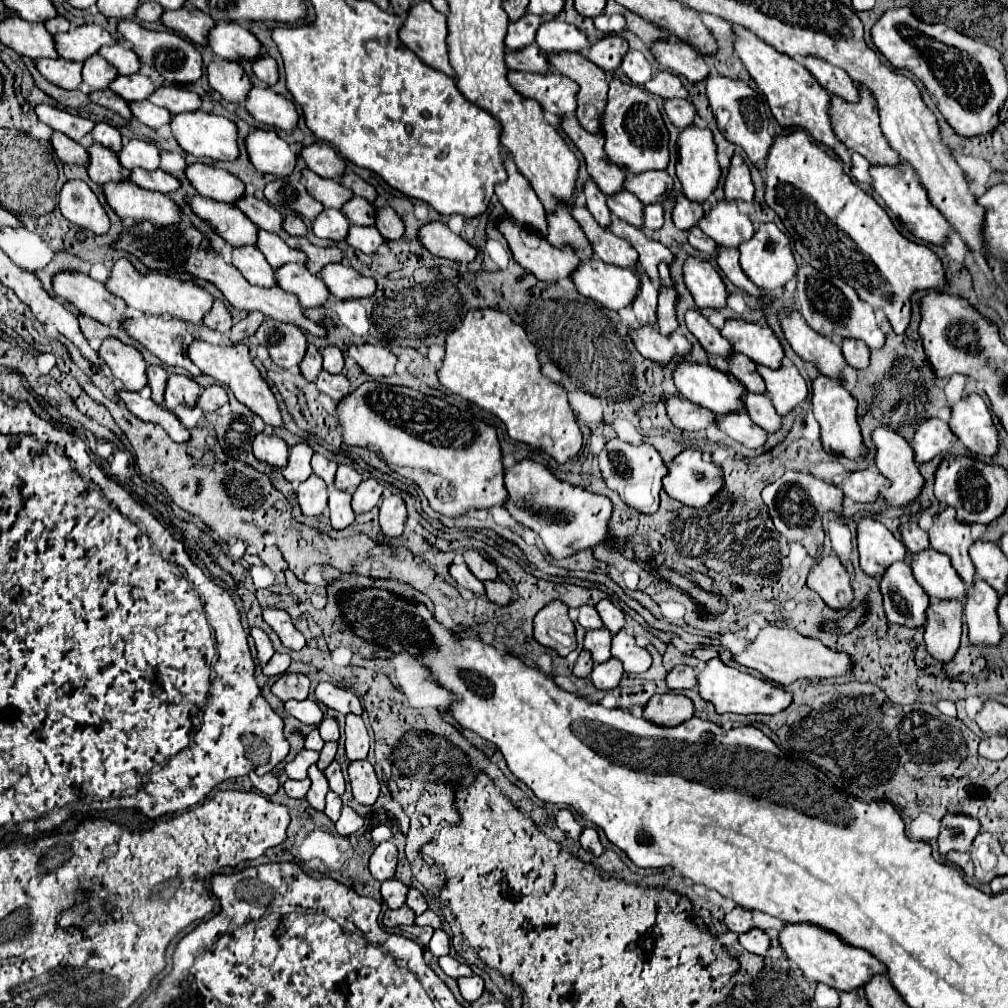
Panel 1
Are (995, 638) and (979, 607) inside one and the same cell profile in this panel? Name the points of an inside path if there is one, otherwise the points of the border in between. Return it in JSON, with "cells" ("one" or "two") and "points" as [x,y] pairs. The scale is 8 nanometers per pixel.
{"cells":"one","points":[[976,627]]}

